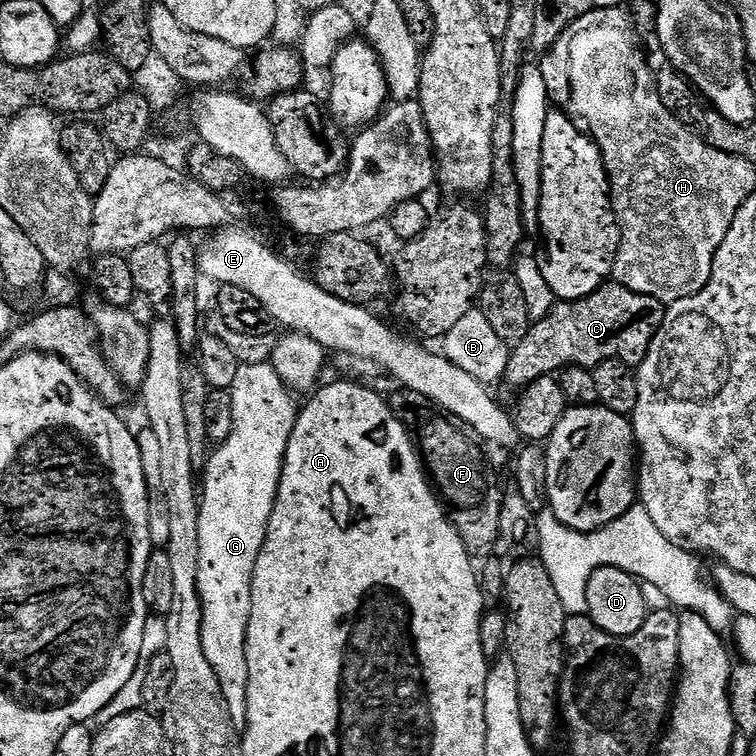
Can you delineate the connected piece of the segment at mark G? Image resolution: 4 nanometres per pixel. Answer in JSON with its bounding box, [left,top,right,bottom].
[198,362,298,730]

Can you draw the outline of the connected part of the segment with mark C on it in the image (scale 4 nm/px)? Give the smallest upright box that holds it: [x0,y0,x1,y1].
[503,282,666,390]

